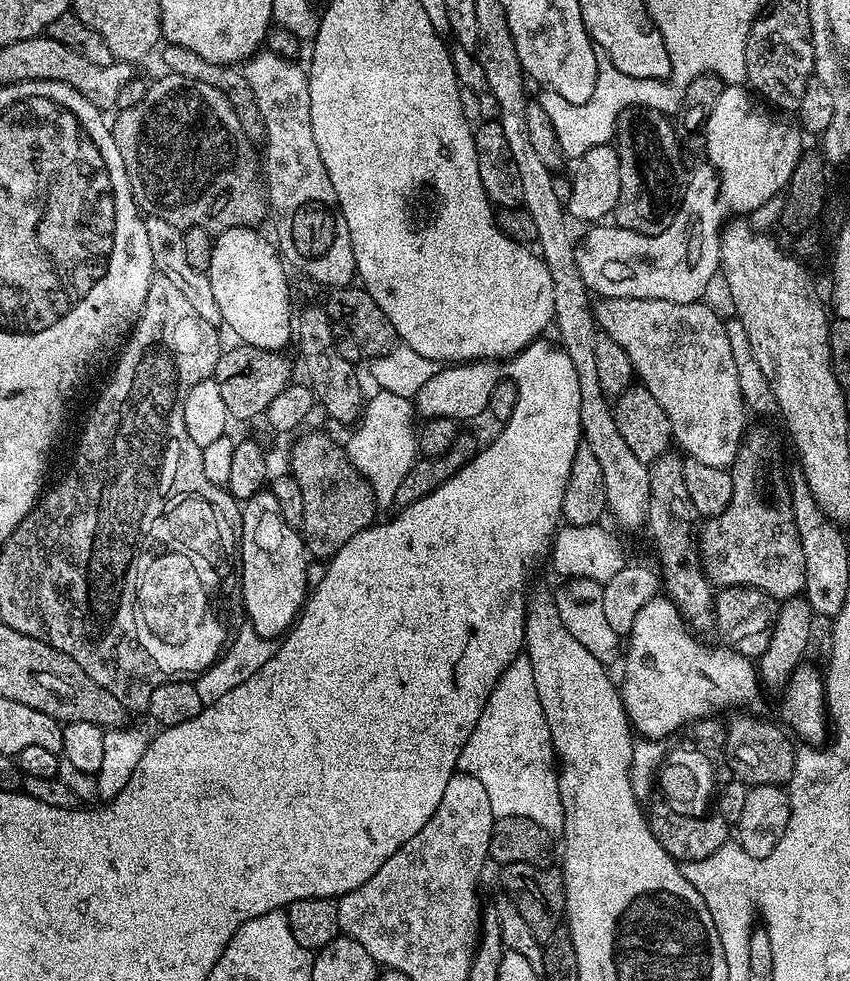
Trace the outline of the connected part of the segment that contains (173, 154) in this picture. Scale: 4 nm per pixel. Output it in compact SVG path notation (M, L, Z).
M171 74L152 80L146 98L138 106L119 109L116 121L111 121L112 137L122 154L126 178L130 182L136 207L145 217L153 216L178 229L201 228L219 234L231 228L256 228L269 215L268 193L262 179L262 160L254 149L253 141L242 130L234 106L214 86L194 78Z

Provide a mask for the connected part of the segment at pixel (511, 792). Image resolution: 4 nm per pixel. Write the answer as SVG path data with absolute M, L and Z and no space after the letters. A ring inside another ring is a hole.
M521 654L506 666L502 678L494 686L482 714L478 718L478 726L470 734L466 746L462 746L459 771L468 772L482 787L490 798L490 810L493 817L517 816L530 818L530 822L538 822L542 830L553 834L564 831L564 807L560 801L560 778L556 750L552 746L550 726L546 722L546 714L542 714L542 702L538 702L538 686L534 678L534 666L530 666L527 655Z

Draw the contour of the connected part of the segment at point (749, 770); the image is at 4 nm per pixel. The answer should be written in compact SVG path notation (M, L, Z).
M736 712L724 728L726 754L732 774L749 786L787 785L793 776L796 762L796 746L774 724L762 722L746 712Z

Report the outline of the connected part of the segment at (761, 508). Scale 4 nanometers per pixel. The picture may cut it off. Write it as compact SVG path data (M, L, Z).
M756 472L756 492L752 492L752 480L732 480L730 506L722 514L703 521L698 532L700 563L713 585L720 588L757 588L771 600L783 602L799 597L806 586L806 554L802 554L802 542L794 520L790 484L776 484L780 476L776 472Z

